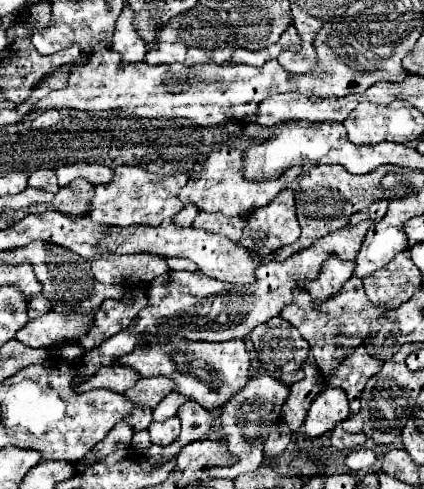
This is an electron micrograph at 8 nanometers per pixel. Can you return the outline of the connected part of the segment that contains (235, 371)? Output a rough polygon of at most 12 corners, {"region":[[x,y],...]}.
{"region":[[149,338],[123,356],[209,412],[247,380],[243,340]]}

